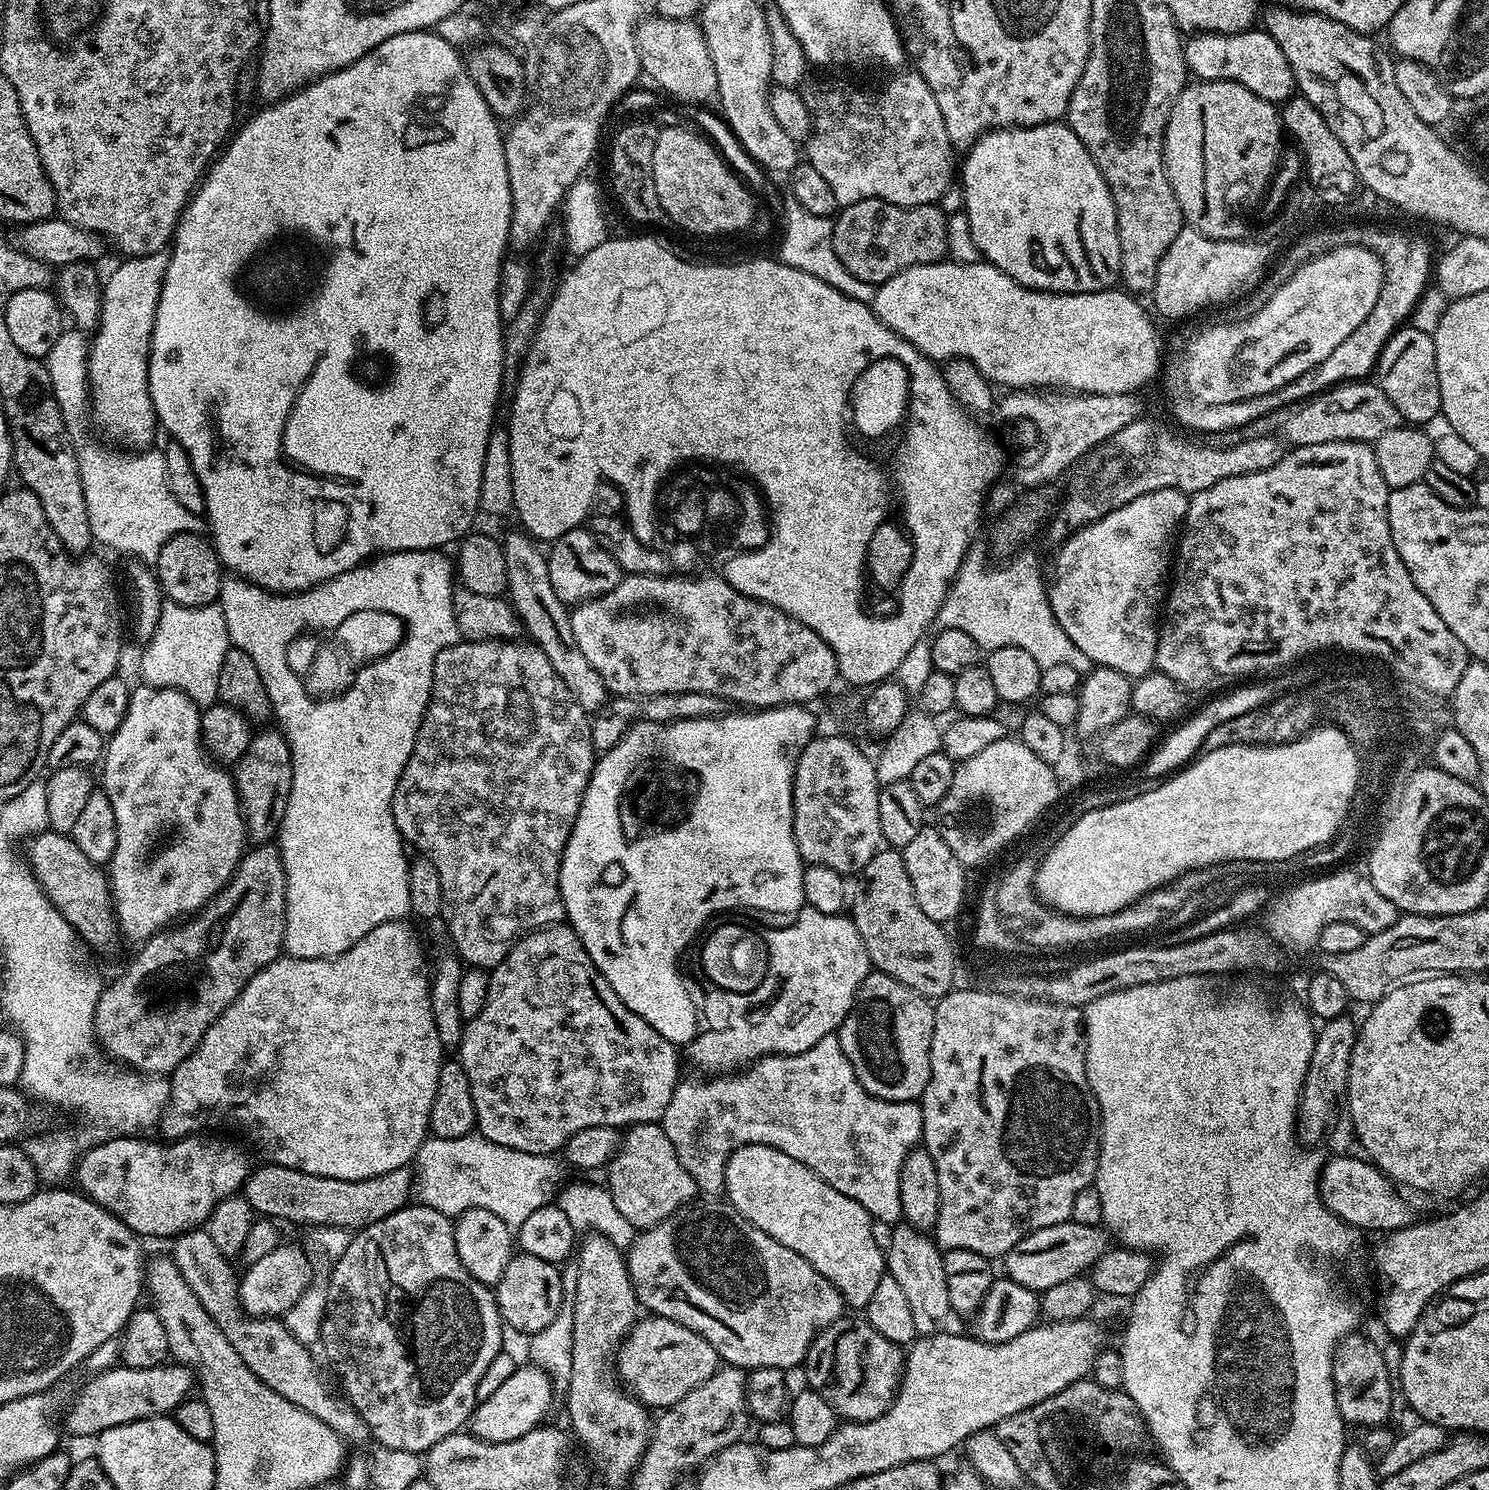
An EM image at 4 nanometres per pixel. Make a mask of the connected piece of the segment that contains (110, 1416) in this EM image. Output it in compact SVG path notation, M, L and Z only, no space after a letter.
M165 1362L149 1368L126 1368L117 1366L107 1368L105 1372L97 1372L87 1377L84 1389L72 1400L64 1420L62 1416L62 1428L65 1433L72 1436L89 1436L95 1438L102 1430L110 1430L110 1426L122 1426L130 1422L138 1422L155 1416L167 1416L175 1413L177 1406L183 1400L189 1399L191 1388L194 1388L194 1373L191 1368L179 1362Z

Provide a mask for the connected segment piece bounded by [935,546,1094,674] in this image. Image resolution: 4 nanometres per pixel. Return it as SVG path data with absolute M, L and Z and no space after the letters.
M973 546L968 549L968 555L965 556L958 574L952 579L952 585L948 588L946 598L936 615L935 627L937 629L949 628L950 630L963 630L970 634L974 642L985 653L998 650L1002 646L1018 646L1018 650L1026 650L1034 662L1043 670L1050 666L1074 666L1081 674L1087 674L1092 671L1094 665L1074 642L1058 626L1058 618L1054 618L1054 610L1048 601L1048 586L1046 576L1040 573L1040 564L1036 561L1036 556L1029 550L1021 550L1007 557L1005 564L991 564L984 557L984 552L979 546Z

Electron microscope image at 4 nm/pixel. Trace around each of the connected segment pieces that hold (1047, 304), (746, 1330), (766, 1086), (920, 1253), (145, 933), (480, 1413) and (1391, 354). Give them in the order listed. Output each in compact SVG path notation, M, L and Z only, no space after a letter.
M939 262L937 264L914 265L900 273L894 274L884 284L879 285L876 297L870 306L881 322L890 330L894 330L906 342L915 346L922 355L937 362L947 362L963 358L974 362L978 370L993 385L1005 384L1008 390L1071 390L1076 394L1126 394L1139 393L1143 384L1148 384L1156 376L1160 368L1160 336L1156 333L1156 324L1144 313L1139 299L1133 298L1124 290L1106 292L1037 292L1034 288L1022 286L1010 274L998 270L993 264L957 264L955 262Z
M693 1202L652 1228L643 1229L626 1252L628 1273L641 1309L653 1316L670 1318L694 1334L702 1334L720 1355L725 1365L754 1368L799 1369L816 1335L845 1315L846 1305L840 1291L802 1254L794 1254L770 1234L758 1230L738 1210L727 1203Z
M833 1034L822 1038L822 1042L814 1042L814 1046L810 1046L810 1050L802 1050L793 1056L763 1056L761 1060L755 1061L751 1066L745 1067L735 1074L724 1074L719 1078L700 1078L697 1084L684 1083L677 1083L674 1094L670 1098L670 1106L666 1106L664 1111L662 1127L666 1138L670 1138L670 1146L674 1146L674 1154L678 1154L678 1162L682 1162L682 1166L686 1166L686 1174L690 1174L690 1178L694 1178L697 1189L701 1193L723 1193L726 1162L731 1158L732 1152L747 1144L761 1144L782 1150L782 1154L790 1154L790 1158L798 1158L798 1162L802 1162L802 1166L810 1166L810 1170L814 1170L814 1174L818 1174L826 1183L834 1186L834 1190L838 1190L838 1194L846 1194L846 1198L854 1198L854 1202L858 1202L872 1215L873 1221L880 1223L881 1220L882 1223L888 1224L887 1226L892 1226L901 1219L898 1178L902 1174L902 1166L906 1162L906 1158L912 1153L913 1148L921 1143L924 1134L922 1110L919 1103L911 1100L883 1100L870 1095L862 1086L862 1082L858 1082L858 1078L854 1074L854 1066L850 1066L850 1058L846 1058L846 1054L842 1050L839 1035Z
M896 1226L891 1232L888 1244L886 1240L886 1272L906 1293L917 1333L933 1336L936 1332L945 1331L947 1324L944 1323L953 1319L954 1313L950 1306L950 1290L946 1290L946 1270L941 1249L929 1233L919 1232L917 1228Z
M141 683L132 688L130 706L126 706L126 718L122 718L122 726L107 737L106 747L102 757L104 768L104 784L102 790L106 798L110 798L110 806L114 806L114 822L117 823L117 846L106 868L108 887L112 890L112 908L116 911L116 922L121 937L135 942L149 940L155 932L163 932L165 928L183 921L209 904L220 891L228 885L228 879L235 874L243 858L246 845L249 843L248 826L244 823L242 801L236 793L236 782L233 773L227 767L221 766L208 755L204 746L204 737L200 726L201 709L197 708L184 692L173 688L156 688L153 684Z
M518 1366L495 1394L477 1403L470 1421L472 1435L486 1442L510 1442L514 1438L522 1438L522 1434L530 1434L530 1430L545 1423L544 1415L554 1397L552 1379L543 1368L527 1367Z
M1401 326L1389 338L1374 369L1380 389L1394 402L1398 414L1409 425L1428 426L1435 416L1441 415L1438 362L1432 341L1432 332Z

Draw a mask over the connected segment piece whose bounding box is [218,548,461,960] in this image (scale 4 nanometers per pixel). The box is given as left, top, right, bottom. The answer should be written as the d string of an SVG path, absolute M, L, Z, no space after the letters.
M434 548L409 552L386 552L352 568L346 574L338 574L333 580L328 580L316 588L291 594L268 592L265 588L251 584L248 580L242 580L235 574L220 581L218 603L224 611L231 647L246 650L254 666L258 666L258 674L262 674L262 682L266 686L272 703L274 720L280 723L277 724L279 731L283 732L284 737L288 739L292 755L290 798L286 802L286 814L278 825L278 847L286 874L286 926L284 927L283 951L294 958L313 960L327 956L341 956L346 950L350 950L350 946L366 938L366 934L370 934L374 926L382 926L382 922L405 919L411 913L410 878L408 877L410 860L402 854L403 839L394 822L392 799L402 770L414 750L418 730L422 726L432 697L434 662L442 650L446 650L451 644L461 639L458 622L454 622L452 609L454 564L449 557L447 560L444 554L443 551Z

